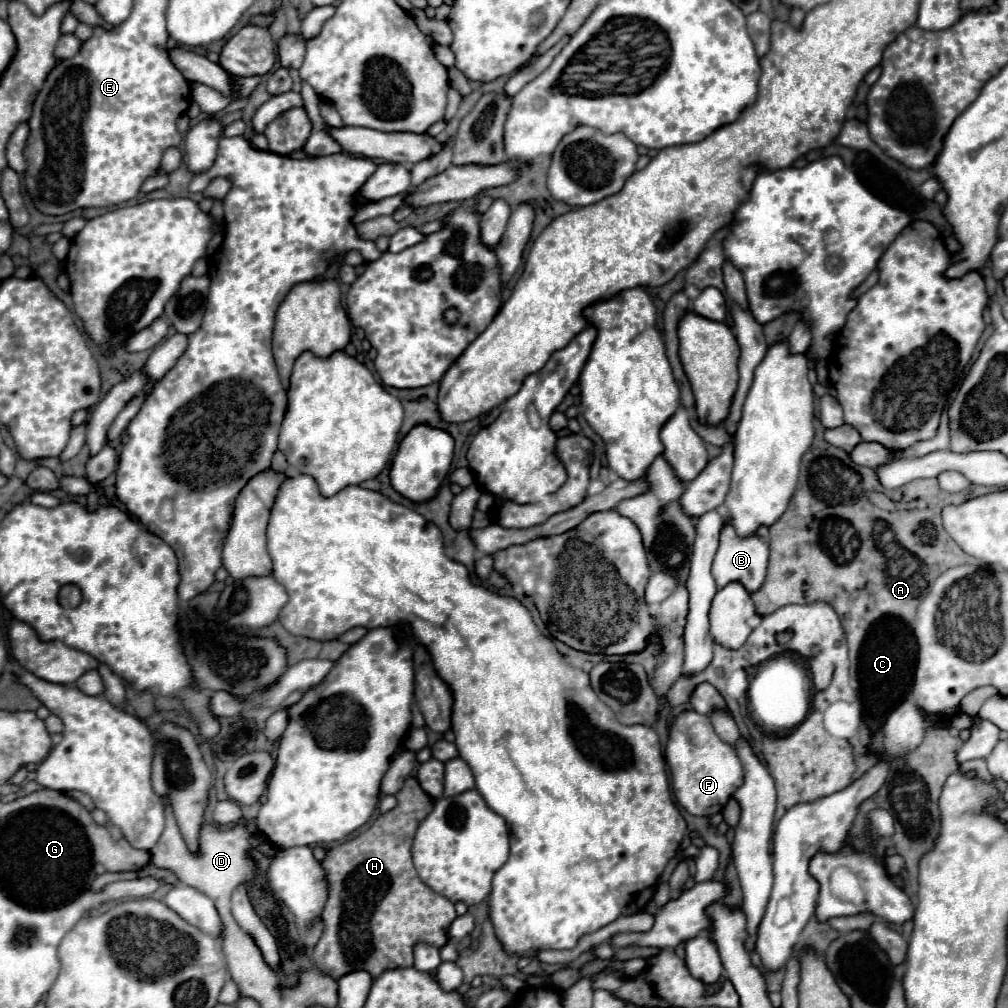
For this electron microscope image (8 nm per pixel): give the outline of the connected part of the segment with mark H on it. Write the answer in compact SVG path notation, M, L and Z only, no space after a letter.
M409 778L397 794L397 802L399 804L391 812L377 818L365 832L351 838L349 842L339 844L337 848L331 848L329 856L323 860L323 868L327 868L327 878L331 884L331 894L323 912L325 928L315 946L313 962L321 974L327 974L335 980L355 970L365 970L375 980L385 970L411 968L413 946L419 942L431 944L435 948L445 946L447 928L457 918L453 902L435 894L427 884L423 884L411 860L411 842L419 820L423 820L433 810L431 796L423 792L417 778Z

